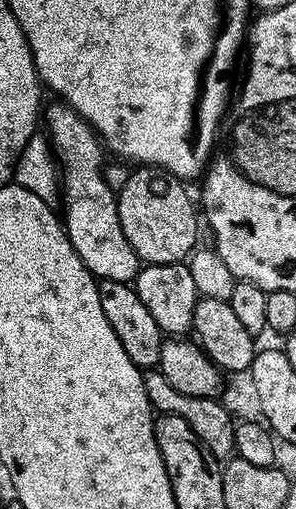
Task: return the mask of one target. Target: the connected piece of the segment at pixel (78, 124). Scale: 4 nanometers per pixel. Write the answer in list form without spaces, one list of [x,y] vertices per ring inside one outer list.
[[[56,104],[57,106],[46,105],[43,110],[43,126],[46,126],[49,129],[47,132],[48,141],[51,143],[52,153],[55,155],[56,161],[58,163],[65,162],[65,170],[63,166],[63,173],[59,178],[59,186],[63,191],[63,198],[65,194],[65,214],[63,213],[63,225],[65,228],[66,234],[68,234],[71,244],[75,248],[75,252],[79,256],[79,260],[83,260],[83,264],[90,272],[92,272],[93,277],[98,280],[115,280],[116,282],[128,282],[132,283],[136,279],[138,270],[141,269],[143,263],[140,258],[137,257],[135,248],[131,248],[131,244],[127,244],[127,236],[123,236],[123,224],[119,224],[119,208],[117,207],[117,195],[108,184],[108,180],[105,178],[105,171],[103,167],[107,162],[107,154],[103,149],[103,143],[100,138],[97,137],[97,133],[93,131],[93,128],[89,126],[84,120],[73,111],[67,105]]]

